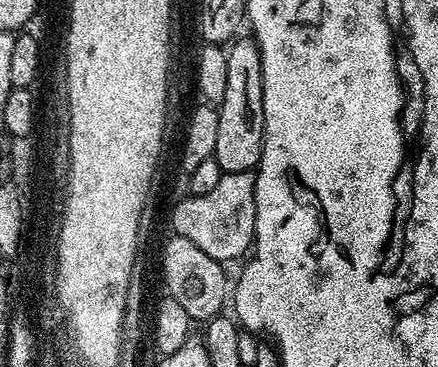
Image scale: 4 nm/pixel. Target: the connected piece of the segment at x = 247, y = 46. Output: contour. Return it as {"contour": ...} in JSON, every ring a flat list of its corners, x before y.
{"contour":[[237,38,227,48,226,93,218,104,218,145,215,158,221,172,255,172,260,166,264,140,264,114,262,113,262,61,260,51,251,38]]}

